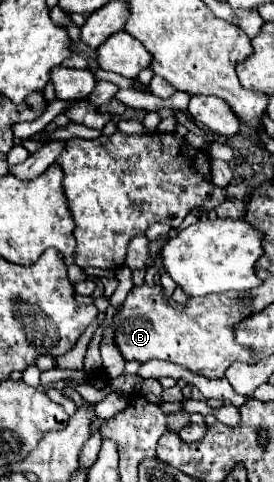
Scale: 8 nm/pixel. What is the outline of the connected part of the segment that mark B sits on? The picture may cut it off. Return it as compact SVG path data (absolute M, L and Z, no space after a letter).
M144 283L128 293L116 317L114 335L126 361L146 363L148 359L162 359L178 363L206 379L218 379L224 377L234 361L250 363L250 351L234 343L234 327L252 313L248 291L190 297L184 305L176 305L164 299L160 285L150 287Z

